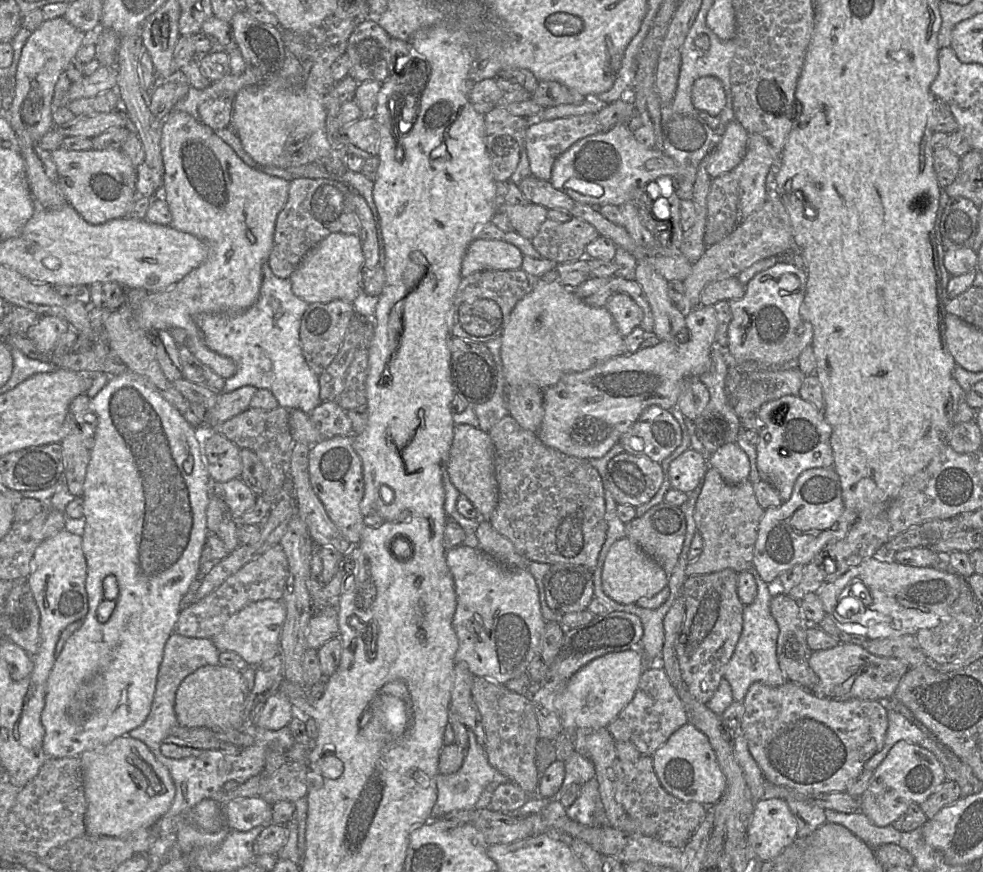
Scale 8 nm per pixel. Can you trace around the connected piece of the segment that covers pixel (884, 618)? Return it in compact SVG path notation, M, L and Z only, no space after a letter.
M870 557L850 568L836 580L825 584L816 594L826 615L841 624L866 627L867 639L915 636L921 629L933 628L951 612L966 578L941 567L912 567L891 558Z

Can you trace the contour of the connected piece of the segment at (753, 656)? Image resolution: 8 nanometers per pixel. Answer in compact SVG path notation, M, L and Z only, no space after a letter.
M753 566L750 570L757 585L757 595L751 604L744 606L742 632L723 674L730 684L733 700L737 702L743 701L750 685L754 682L774 687L783 685L787 681L777 659L779 627L770 611L770 602L776 593L773 585L762 581Z

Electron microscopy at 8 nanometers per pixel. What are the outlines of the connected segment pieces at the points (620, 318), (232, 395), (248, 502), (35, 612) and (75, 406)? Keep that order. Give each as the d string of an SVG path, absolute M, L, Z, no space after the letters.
M614 293L606 302L605 308L613 317L623 337L640 327L643 312L636 302L625 293Z
M243 386L232 392L221 392L218 394L214 407L207 411L204 416L204 427L213 429L224 421L249 408L249 403L257 388Z
M241 478L212 483L212 494L219 496L227 504L235 520L239 520L257 499Z
M27 579L14 584L4 603L1 632L30 656L37 653L40 637L40 614Z
M80 394L71 401L66 416L67 434L60 442L66 485L75 497L82 495L97 426L90 400L86 394Z

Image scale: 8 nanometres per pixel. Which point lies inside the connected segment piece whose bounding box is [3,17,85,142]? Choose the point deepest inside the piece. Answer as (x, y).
(46, 54)

